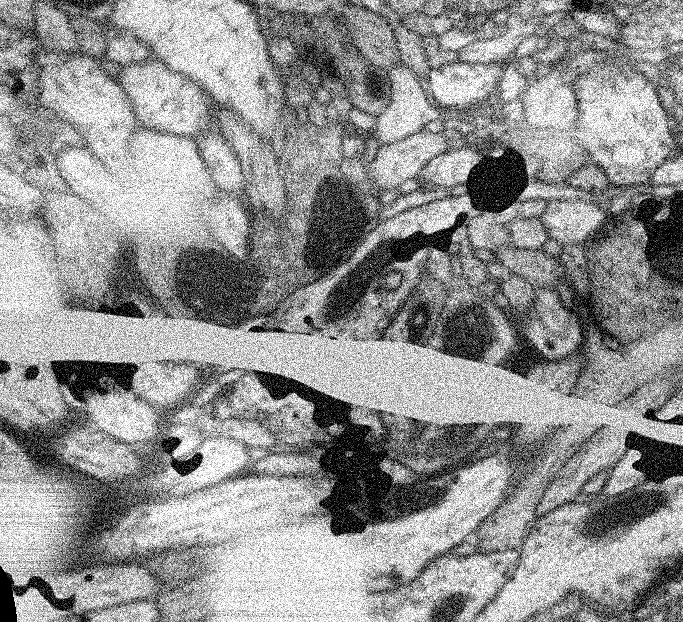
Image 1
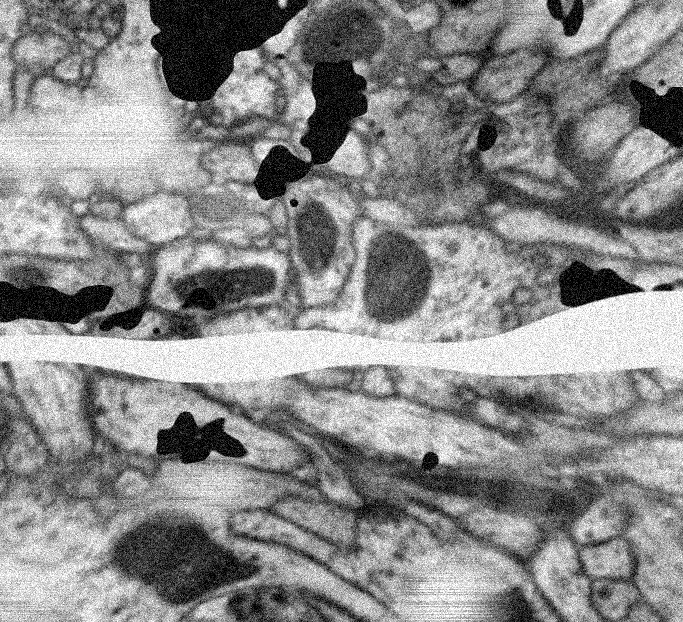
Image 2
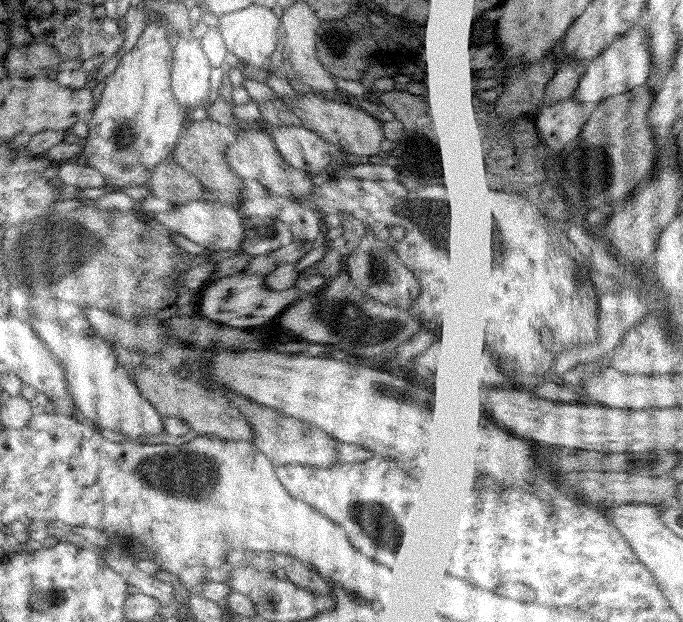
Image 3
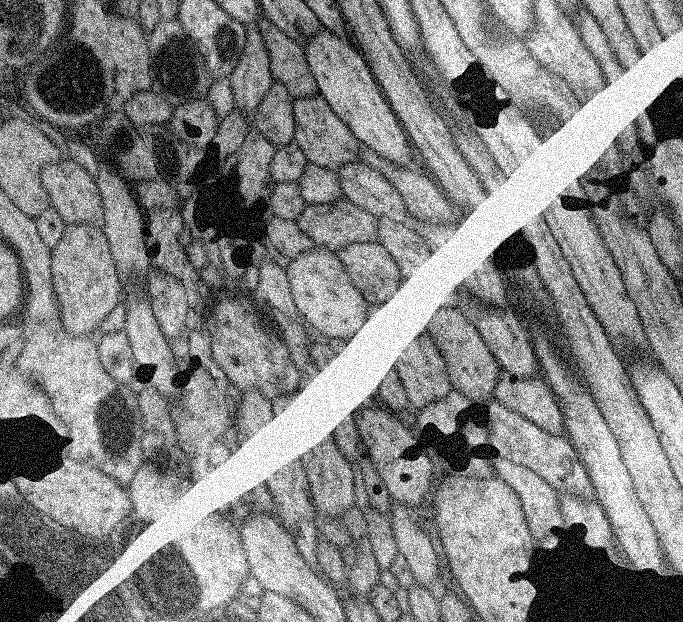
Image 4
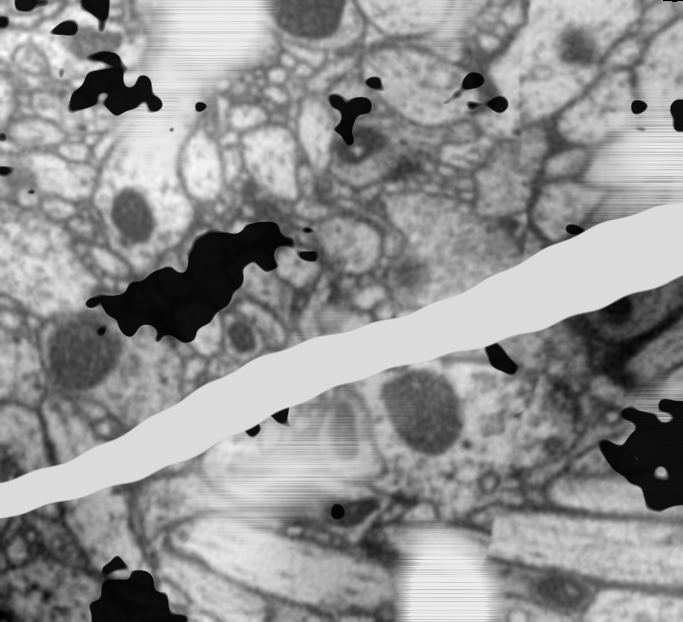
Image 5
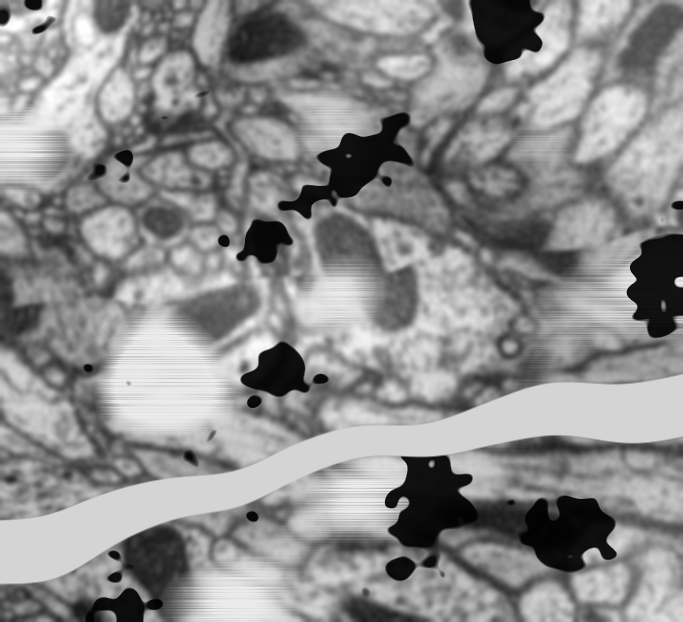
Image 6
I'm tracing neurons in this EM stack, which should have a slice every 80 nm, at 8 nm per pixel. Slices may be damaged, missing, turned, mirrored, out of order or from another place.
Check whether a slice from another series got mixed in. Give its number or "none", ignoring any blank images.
4

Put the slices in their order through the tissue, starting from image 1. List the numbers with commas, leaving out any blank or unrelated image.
1, 3, 5, 6, 2

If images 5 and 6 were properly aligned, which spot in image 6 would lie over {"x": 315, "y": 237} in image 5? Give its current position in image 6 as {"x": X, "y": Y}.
{"x": 219, "y": 131}

